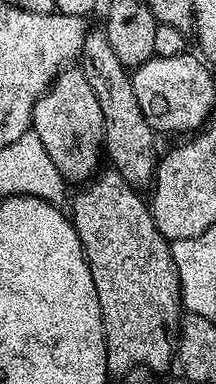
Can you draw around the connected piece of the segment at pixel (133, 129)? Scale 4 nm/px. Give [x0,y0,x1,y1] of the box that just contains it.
[78,30,158,188]

